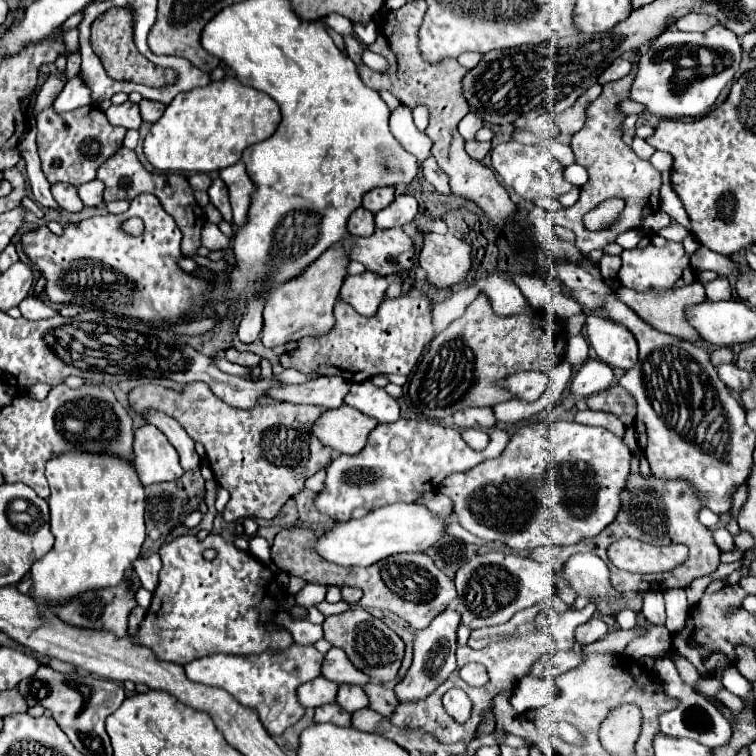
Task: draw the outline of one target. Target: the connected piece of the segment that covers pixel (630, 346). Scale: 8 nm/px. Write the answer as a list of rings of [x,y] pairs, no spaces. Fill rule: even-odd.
[[[589,315],[587,339],[597,357],[611,367],[621,367],[627,371],[637,363],[637,341],[633,333],[615,321]]]

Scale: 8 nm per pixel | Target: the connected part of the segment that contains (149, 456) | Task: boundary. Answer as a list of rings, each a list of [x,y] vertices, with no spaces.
[[[151,423],[135,429],[133,449],[135,449],[133,465],[143,485],[175,481],[183,475],[177,451],[173,449],[165,433],[161,433]]]

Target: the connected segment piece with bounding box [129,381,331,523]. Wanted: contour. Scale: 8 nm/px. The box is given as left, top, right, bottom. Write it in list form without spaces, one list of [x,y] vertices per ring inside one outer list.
[[[201,381],[187,383],[181,393],[173,391],[173,389],[165,389],[161,385],[145,383],[145,385],[135,387],[129,393],[129,405],[141,417],[147,409],[161,411],[161,413],[173,417],[175,421],[179,421],[179,425],[187,431],[187,435],[193,441],[203,443],[207,457],[209,457],[209,467],[215,473],[215,481],[221,483],[221,487],[231,493],[231,499],[223,509],[223,519],[227,523],[233,523],[241,517],[273,519],[279,513],[279,509],[285,505],[285,501],[303,489],[305,479],[311,477],[315,473],[315,469],[321,469],[331,461],[331,449],[321,445],[317,441],[317,437],[313,437],[313,433],[311,433],[311,423],[323,413],[321,407],[295,405],[295,403],[267,403],[267,405],[257,405],[255,409],[249,409],[249,411],[235,409],[235,407],[229,407],[227,403],[223,403],[209,389],[209,385],[205,385]]]

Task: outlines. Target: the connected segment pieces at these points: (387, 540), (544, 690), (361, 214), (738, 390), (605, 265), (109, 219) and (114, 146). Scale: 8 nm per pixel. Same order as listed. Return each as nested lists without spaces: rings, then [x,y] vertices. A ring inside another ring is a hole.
[[[393,503],[381,509],[373,509],[361,519],[337,523],[331,531],[321,535],[317,541],[317,553],[337,565],[367,567],[397,553],[425,553],[443,535],[447,535],[447,525],[449,517],[435,515],[421,503]]]
[[[551,677],[525,679],[525,685],[519,685],[513,689],[509,703],[517,713],[525,713],[529,709],[543,707],[555,697],[557,697],[557,685],[553,685]]]
[[[355,209],[347,221],[347,231],[351,235],[359,235],[359,237],[369,237],[369,233],[373,233],[375,223],[373,223],[373,213],[369,213],[369,209]]]
[[[733,363],[721,365],[721,367],[717,367],[717,371],[719,371],[721,381],[723,381],[735,395],[741,395],[741,393],[743,393],[745,389],[749,389],[749,385],[751,385],[749,373],[743,371],[743,369],[739,369],[739,367],[735,367]]]
[[[603,255],[603,259],[599,261],[599,271],[601,271],[603,279],[613,279],[617,275],[619,267],[621,267],[621,257]]]
[[[139,195],[131,201],[131,207],[121,215],[95,215],[79,221],[77,225],[67,221],[63,225],[63,235],[51,233],[47,227],[39,227],[35,231],[27,231],[21,235],[23,253],[31,259],[31,263],[39,269],[39,273],[47,279],[45,295],[51,303],[71,303],[81,305],[87,311],[101,311],[119,317],[129,317],[145,323],[177,323],[189,309],[197,309],[205,303],[205,291],[211,285],[209,279],[185,273],[179,267],[183,259],[181,253],[181,231],[177,229],[173,217],[169,217],[157,197]],[[129,217],[141,217],[145,223],[145,231],[139,237],[125,235],[119,225]]]
[[[91,105],[63,115],[53,113],[53,109],[49,107],[37,115],[37,129],[37,149],[47,181],[63,181],[75,187],[93,181],[97,165],[117,153],[125,137],[125,129],[109,125],[105,113]]]

